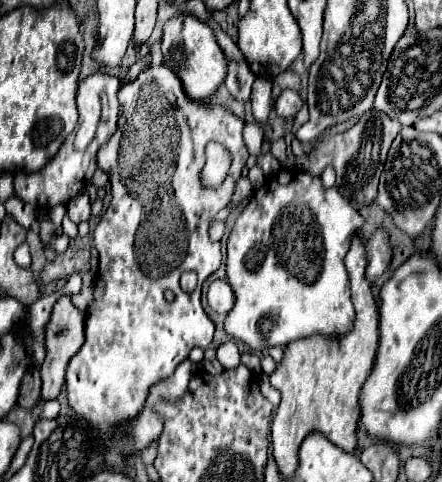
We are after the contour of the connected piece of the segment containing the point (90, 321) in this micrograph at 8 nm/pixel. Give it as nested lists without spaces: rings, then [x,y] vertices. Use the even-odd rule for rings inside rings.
[[[149,66],[145,68],[137,78],[129,80],[129,82],[123,82],[119,92],[117,92],[117,98],[119,98],[119,126],[117,126],[117,132],[111,136],[113,140],[107,142],[99,152],[97,152],[97,166],[99,170],[103,170],[107,176],[109,176],[109,182],[111,182],[111,202],[107,206],[107,212],[101,216],[99,224],[95,226],[93,230],[93,248],[97,248],[99,252],[99,270],[97,270],[97,282],[95,282],[95,294],[93,294],[93,302],[87,306],[87,318],[85,318],[85,344],[81,346],[81,350],[71,358],[69,366],[67,366],[67,380],[65,380],[65,388],[67,388],[67,402],[69,402],[69,408],[71,412],[81,420],[85,422],[91,430],[95,430],[95,436],[97,440],[101,442],[101,448],[111,448],[111,442],[113,442],[113,436],[117,432],[125,432],[125,426],[131,424],[133,420],[137,420],[137,416],[141,414],[143,406],[145,406],[145,400],[147,400],[147,392],[167,380],[175,368],[187,360],[191,348],[199,346],[199,348],[207,348],[213,340],[213,332],[215,332],[215,324],[209,320],[209,316],[205,314],[203,306],[201,306],[201,286],[203,282],[219,268],[221,264],[221,246],[217,242],[211,242],[209,240],[209,228],[217,216],[217,212],[227,206],[231,202],[231,196],[235,194],[235,184],[237,180],[241,178],[241,170],[249,158],[247,154],[247,148],[243,144],[243,138],[241,138],[241,130],[243,130],[243,120],[237,118],[227,106],[211,106],[207,102],[199,102],[199,100],[191,100],[185,92],[183,92],[183,84],[181,80],[167,68],[167,66]],[[209,142],[217,142],[217,144],[223,144],[227,148],[227,152],[231,154],[231,166],[229,166],[229,172],[225,176],[225,180],[219,184],[219,186],[203,186],[201,184],[201,172],[203,172],[203,166],[205,166],[205,148]],[[183,272],[197,272],[197,288],[191,292],[191,294],[185,294],[179,286],[179,278]],[[165,290],[173,290],[175,294],[175,300],[169,304],[165,300]]]

